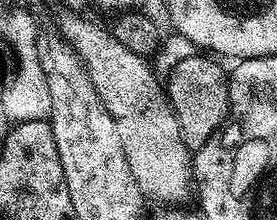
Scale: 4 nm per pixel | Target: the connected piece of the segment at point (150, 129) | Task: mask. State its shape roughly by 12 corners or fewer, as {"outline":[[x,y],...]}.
{"outline":[[63,26],[146,199],[177,204],[191,151],[166,87],[116,33]]}

